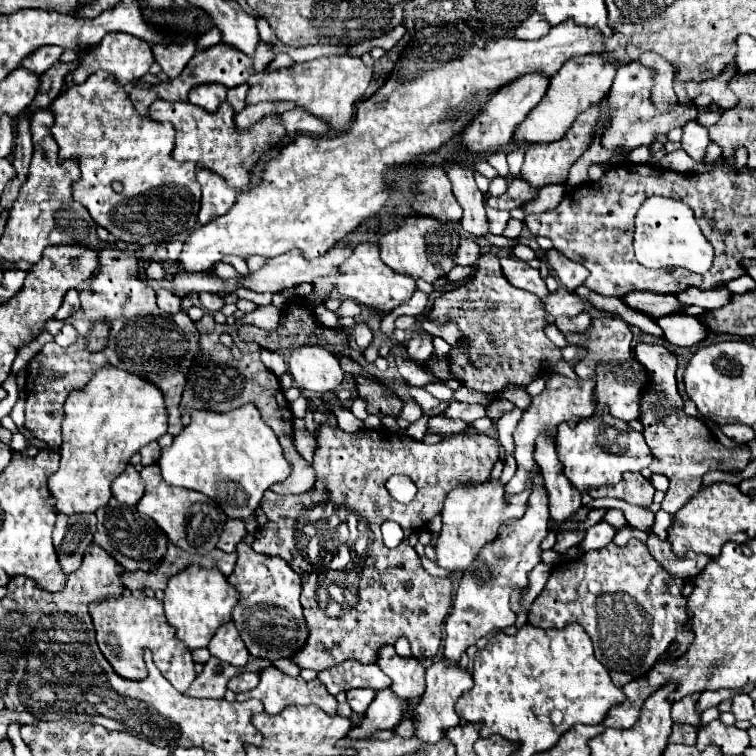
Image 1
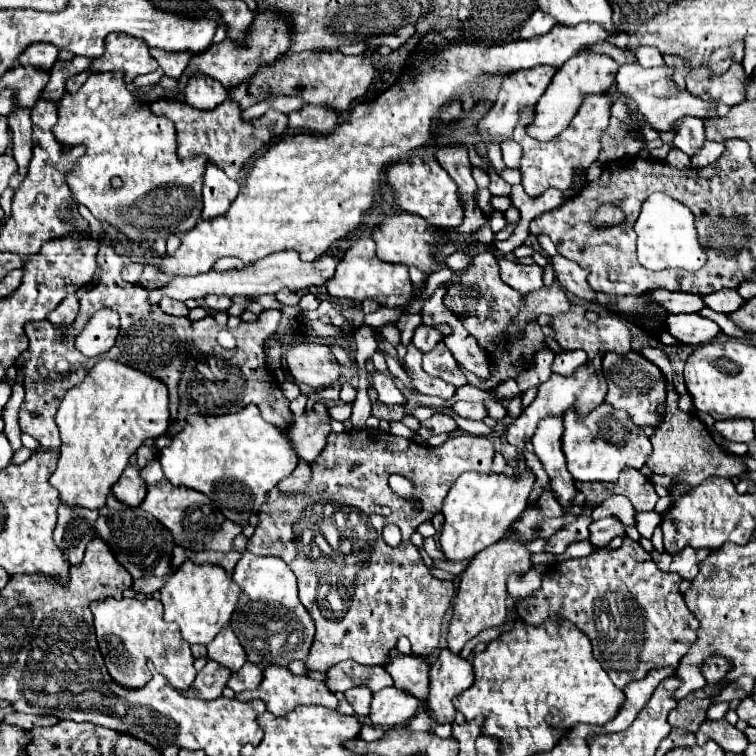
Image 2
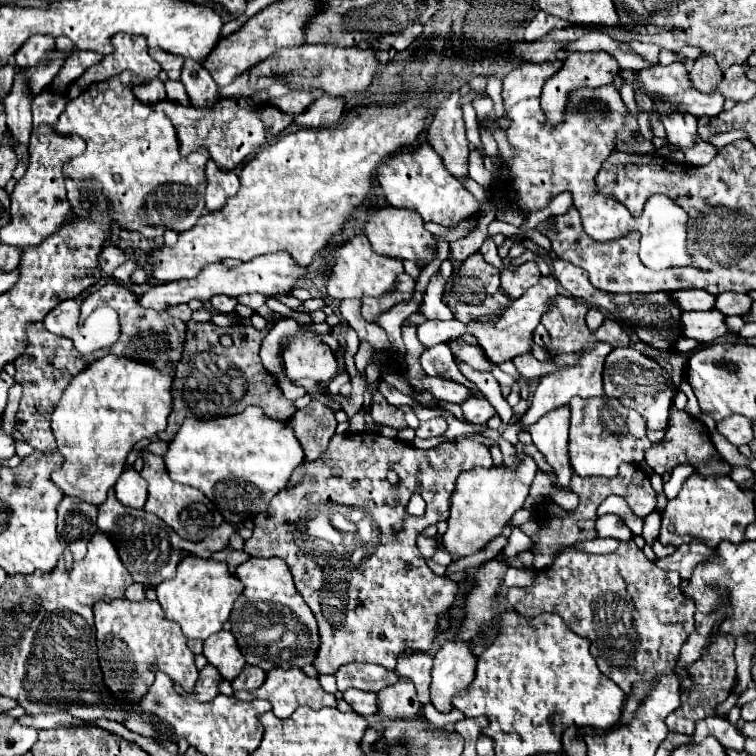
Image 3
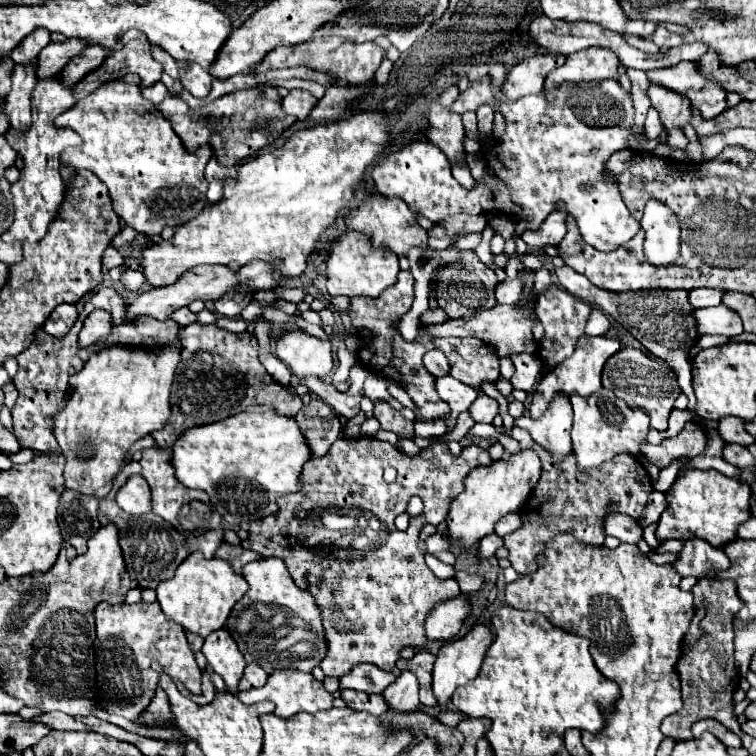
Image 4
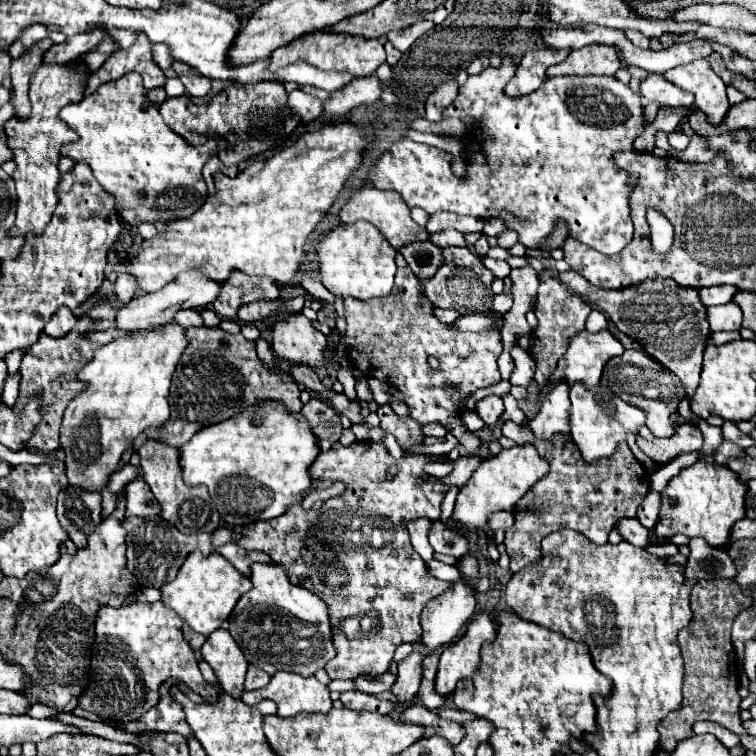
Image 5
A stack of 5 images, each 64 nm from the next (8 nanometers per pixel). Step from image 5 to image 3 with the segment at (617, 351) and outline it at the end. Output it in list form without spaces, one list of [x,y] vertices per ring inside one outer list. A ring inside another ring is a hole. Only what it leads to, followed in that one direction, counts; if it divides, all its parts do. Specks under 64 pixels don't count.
[[[598,342],[592,350],[582,350],[582,352],[580,352],[580,362],[576,362],[574,366],[542,376],[540,382],[538,382],[538,386],[536,386],[536,390],[534,390],[534,394],[532,394],[528,412],[526,412],[518,422],[506,426],[506,430],[504,430],[502,436],[514,444],[514,442],[518,442],[518,432],[520,432],[522,428],[534,424],[536,420],[540,420],[540,418],[542,418],[546,412],[550,412],[552,408],[558,408],[560,404],[568,404],[570,398],[574,398],[574,396],[580,396],[580,398],[602,396],[602,394],[604,394],[604,388],[602,388],[602,366],[604,366],[606,356],[608,356],[612,350],[614,350],[614,348],[612,348],[610,344]]]

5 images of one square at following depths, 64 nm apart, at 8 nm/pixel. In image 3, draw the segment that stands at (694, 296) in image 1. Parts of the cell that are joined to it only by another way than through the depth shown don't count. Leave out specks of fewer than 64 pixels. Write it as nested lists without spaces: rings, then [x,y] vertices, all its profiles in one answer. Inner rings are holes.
[[[722,292],[716,300],[716,308],[728,316],[744,316],[752,308],[752,298],[748,294]]]

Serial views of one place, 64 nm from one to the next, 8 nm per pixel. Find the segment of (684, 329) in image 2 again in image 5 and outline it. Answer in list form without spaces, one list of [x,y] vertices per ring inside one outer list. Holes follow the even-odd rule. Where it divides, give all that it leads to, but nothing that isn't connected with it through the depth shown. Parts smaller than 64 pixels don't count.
[[[728,302],[724,306],[710,306],[708,308],[708,322],[710,322],[712,332],[740,330],[740,326],[742,326],[740,306],[734,302]]]

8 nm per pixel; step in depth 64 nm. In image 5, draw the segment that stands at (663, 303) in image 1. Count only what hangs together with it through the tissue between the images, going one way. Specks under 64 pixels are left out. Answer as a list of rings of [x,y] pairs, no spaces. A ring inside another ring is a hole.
[[[722,284],[722,286],[712,286],[712,288],[702,288],[702,290],[700,290],[700,298],[702,298],[704,304],[708,304],[708,306],[728,304],[728,302],[734,298],[734,294],[738,294],[738,292],[740,292],[740,288]]]

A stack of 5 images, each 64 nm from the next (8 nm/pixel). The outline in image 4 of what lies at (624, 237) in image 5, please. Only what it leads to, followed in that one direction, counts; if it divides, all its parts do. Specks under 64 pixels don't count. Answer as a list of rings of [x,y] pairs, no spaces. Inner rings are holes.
[[[484,76],[476,82],[470,82],[470,86],[458,94],[458,98],[452,104],[452,112],[464,114],[464,112],[476,112],[480,106],[492,106],[494,112],[500,112],[506,120],[506,128],[500,138],[488,138],[488,144],[482,144],[478,154],[484,160],[484,176],[476,180],[474,188],[462,188],[454,176],[450,174],[450,162],[440,152],[438,146],[426,144],[426,142],[410,142],[402,146],[396,152],[386,154],[380,164],[372,170],[372,180],[378,188],[380,194],[384,196],[396,196],[402,198],[412,212],[418,212],[426,216],[432,222],[440,222],[446,216],[452,216],[456,212],[466,212],[466,214],[506,214],[506,216],[516,216],[518,220],[526,220],[528,228],[526,230],[538,230],[542,222],[558,210],[558,204],[566,204],[566,214],[572,216],[578,224],[580,236],[594,246],[596,250],[602,252],[614,252],[622,244],[626,244],[636,232],[638,232],[638,222],[630,216],[626,204],[622,202],[618,184],[614,178],[606,178],[606,162],[608,158],[618,152],[628,148],[628,134],[632,130],[632,120],[634,120],[634,106],[632,106],[632,96],[622,90],[618,80],[596,80],[596,82],[578,82],[578,84],[562,84],[556,88],[554,102],[546,100],[544,90],[538,94],[530,94],[524,100],[508,100],[504,92],[496,86],[492,86],[490,76]]]

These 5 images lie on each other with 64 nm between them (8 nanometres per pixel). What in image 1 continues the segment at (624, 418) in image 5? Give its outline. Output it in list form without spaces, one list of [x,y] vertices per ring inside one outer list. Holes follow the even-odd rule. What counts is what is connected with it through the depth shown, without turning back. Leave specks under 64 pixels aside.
[[[608,412],[598,418],[590,416],[578,422],[576,428],[570,428],[566,422],[560,424],[556,444],[558,456],[564,464],[564,474],[580,492],[586,492],[586,488],[616,484],[622,480],[622,472],[640,472],[652,462],[644,434],[632,430],[628,422],[614,418]]]

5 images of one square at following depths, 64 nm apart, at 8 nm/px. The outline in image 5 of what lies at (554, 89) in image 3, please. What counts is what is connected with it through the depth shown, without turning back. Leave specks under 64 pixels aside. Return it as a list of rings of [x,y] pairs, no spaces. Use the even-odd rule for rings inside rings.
[[[590,44],[580,50],[572,50],[570,56],[548,68],[548,76],[564,76],[564,74],[610,74],[614,76],[620,68],[620,56],[614,46]]]

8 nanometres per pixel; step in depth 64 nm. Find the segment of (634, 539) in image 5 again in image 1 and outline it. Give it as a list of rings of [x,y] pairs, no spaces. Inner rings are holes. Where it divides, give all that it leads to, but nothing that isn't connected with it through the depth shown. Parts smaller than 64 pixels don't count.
[[[598,522],[596,526],[592,526],[584,538],[584,542],[580,544],[584,550],[600,550],[604,546],[608,546],[612,542],[616,534],[616,528],[610,526],[608,522]]]

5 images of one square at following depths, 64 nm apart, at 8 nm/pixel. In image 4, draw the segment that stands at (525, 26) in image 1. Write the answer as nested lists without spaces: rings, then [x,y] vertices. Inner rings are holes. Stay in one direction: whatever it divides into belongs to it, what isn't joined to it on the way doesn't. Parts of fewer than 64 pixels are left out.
[[[540,16],[532,22],[530,26],[530,38],[536,40],[544,50],[548,52],[556,52],[556,54],[572,54],[572,52],[578,52],[578,50],[586,50],[590,46],[600,46],[600,48],[610,48],[612,52],[616,52],[616,56],[620,58],[620,62],[624,64],[624,68],[638,68],[638,70],[654,70],[654,68],[670,68],[670,66],[676,66],[678,62],[682,60],[688,60],[688,62],[696,62],[700,60],[702,54],[708,52],[708,46],[706,44],[700,44],[700,42],[694,42],[694,44],[688,44],[688,46],[676,46],[676,48],[668,48],[664,54],[658,52],[658,54],[644,54],[640,50],[636,50],[634,46],[630,46],[622,34],[618,32],[612,32],[612,30],[606,30],[602,26],[596,26],[596,24],[568,24],[564,20],[548,20],[546,16]]]

